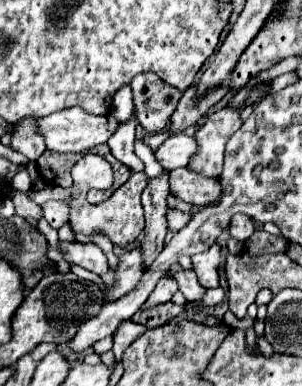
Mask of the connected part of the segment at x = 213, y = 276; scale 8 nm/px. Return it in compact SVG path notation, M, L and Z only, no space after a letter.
M213 244L209 250L195 254L193 260L193 268L197 272L197 278L201 282L201 286L205 288L217 288L219 286L219 270L221 270L221 244Z

